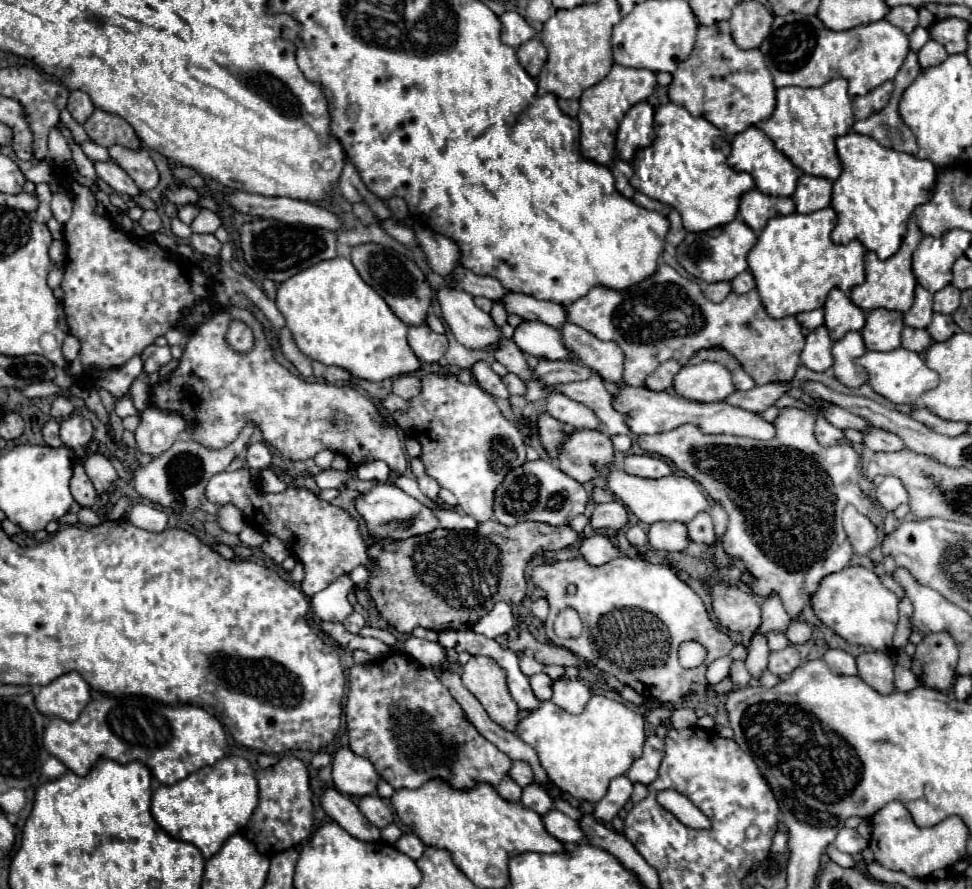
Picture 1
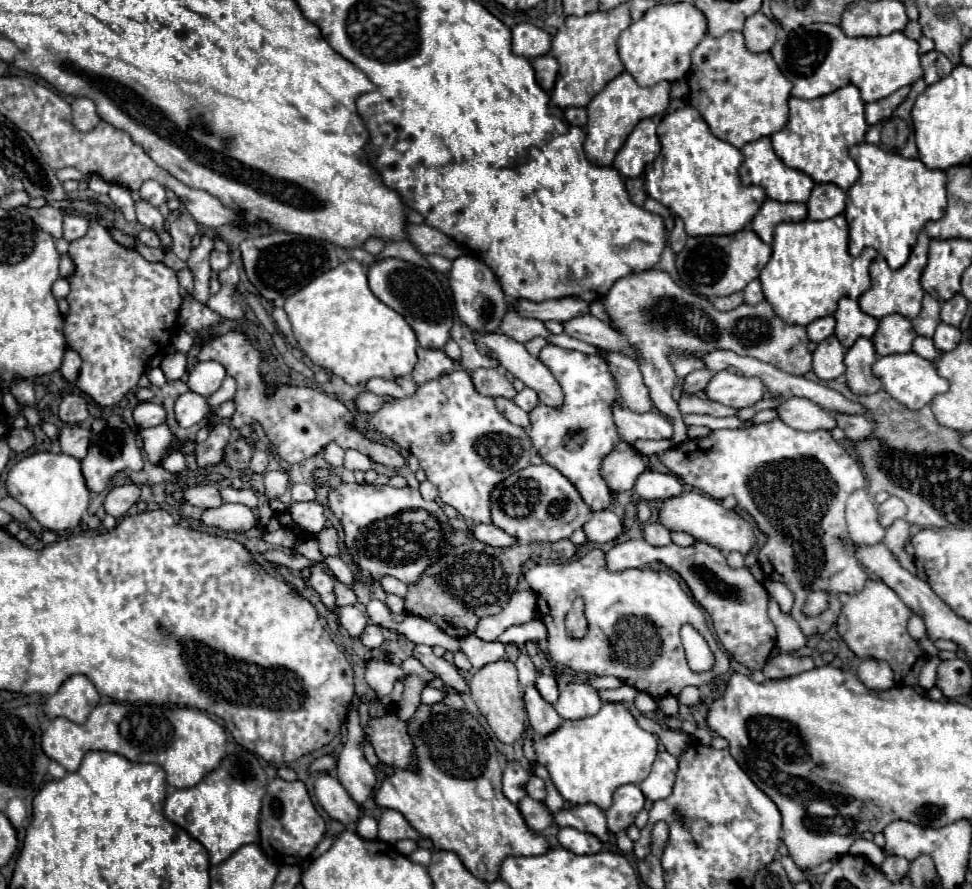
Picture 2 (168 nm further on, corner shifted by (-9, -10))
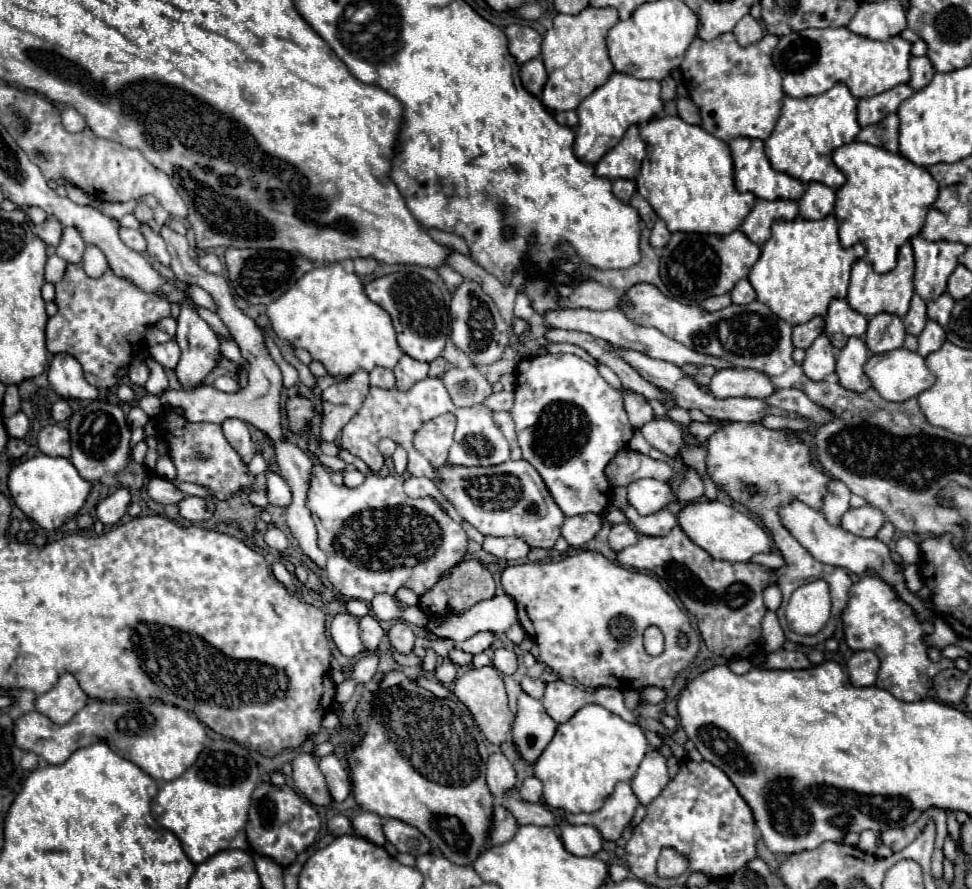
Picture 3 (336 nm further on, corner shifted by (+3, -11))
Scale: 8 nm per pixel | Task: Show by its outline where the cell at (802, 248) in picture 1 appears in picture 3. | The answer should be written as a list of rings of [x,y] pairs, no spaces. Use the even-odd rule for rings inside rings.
[[[829,215],[819,221],[793,219],[771,225],[771,237],[761,247],[761,257],[749,273],[749,281],[757,291],[757,299],[787,321],[789,325],[807,323],[813,317],[823,317],[827,305],[835,297],[845,297],[849,287],[851,265],[865,255],[865,247],[853,245],[843,249],[837,237],[837,219]]]

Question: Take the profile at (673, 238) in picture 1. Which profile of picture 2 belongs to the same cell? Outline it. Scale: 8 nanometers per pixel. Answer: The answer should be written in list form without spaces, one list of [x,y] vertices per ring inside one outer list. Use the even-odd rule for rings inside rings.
[[[675,218],[675,228],[669,232],[669,244],[671,244],[671,250],[673,252],[681,252],[681,248],[685,246],[685,240],[687,240],[687,234],[683,230],[683,222],[679,218]]]

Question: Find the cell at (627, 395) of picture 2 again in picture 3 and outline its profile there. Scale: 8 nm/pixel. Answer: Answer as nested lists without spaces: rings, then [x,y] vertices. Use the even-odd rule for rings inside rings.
[[[621,389],[621,395],[623,395],[623,405],[629,415],[629,421],[635,429],[639,429],[643,423],[647,423],[655,417],[649,401],[645,397],[641,397],[639,393],[633,393],[629,389]]]

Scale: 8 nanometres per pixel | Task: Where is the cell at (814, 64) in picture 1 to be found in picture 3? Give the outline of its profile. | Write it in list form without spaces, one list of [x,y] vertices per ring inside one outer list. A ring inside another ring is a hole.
[[[847,27],[803,29],[799,33],[779,37],[773,51],[775,69],[783,77],[783,91],[795,99],[821,95],[835,83],[845,83],[855,99],[879,95],[895,85],[909,83],[909,57],[911,43],[899,35],[889,41],[875,41],[851,33]]]

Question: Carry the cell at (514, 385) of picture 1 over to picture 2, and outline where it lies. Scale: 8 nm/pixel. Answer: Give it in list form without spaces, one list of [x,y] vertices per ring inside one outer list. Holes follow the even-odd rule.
[[[477,368],[471,372],[471,380],[475,390],[481,396],[491,396],[491,398],[513,398],[517,392],[513,384],[505,378],[505,374],[497,368]]]

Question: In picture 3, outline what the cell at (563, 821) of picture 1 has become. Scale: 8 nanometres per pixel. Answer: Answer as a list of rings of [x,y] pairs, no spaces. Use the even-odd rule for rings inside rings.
[[[565,825],[559,833],[561,841],[565,841],[565,849],[577,857],[591,857],[603,845],[599,831],[591,825]]]

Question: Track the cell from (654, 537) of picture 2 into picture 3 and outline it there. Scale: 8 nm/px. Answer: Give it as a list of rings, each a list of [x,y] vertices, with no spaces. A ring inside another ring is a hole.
[[[621,523],[621,525],[615,525],[609,533],[609,547],[613,551],[619,551],[623,547],[629,547],[629,545],[635,545],[639,541],[639,535],[637,531],[629,525],[629,523]]]

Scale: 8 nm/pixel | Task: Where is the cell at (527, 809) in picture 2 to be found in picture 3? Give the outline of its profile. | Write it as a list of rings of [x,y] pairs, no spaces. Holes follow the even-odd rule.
[[[495,803],[489,845],[501,845],[501,843],[509,841],[509,837],[513,837],[513,833],[517,833],[515,817],[509,813],[509,809],[505,809],[505,805]]]

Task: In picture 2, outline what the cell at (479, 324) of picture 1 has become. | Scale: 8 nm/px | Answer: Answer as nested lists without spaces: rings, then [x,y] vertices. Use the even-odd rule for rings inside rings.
[[[501,332],[483,334],[481,340],[489,346],[491,354],[501,362],[505,370],[509,370],[515,378],[519,378],[525,386],[533,388],[539,394],[541,404],[549,406],[561,406],[561,386],[557,384],[555,376],[541,364],[541,360],[533,358],[523,344],[517,344],[515,340],[509,340]]]

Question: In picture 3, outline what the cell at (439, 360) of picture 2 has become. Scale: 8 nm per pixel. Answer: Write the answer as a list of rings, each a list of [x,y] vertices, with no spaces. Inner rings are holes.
[[[403,355],[393,371],[395,371],[395,379],[397,379],[397,389],[407,391],[413,387],[413,383],[427,377],[429,363],[421,363],[421,361],[411,359],[409,355]]]

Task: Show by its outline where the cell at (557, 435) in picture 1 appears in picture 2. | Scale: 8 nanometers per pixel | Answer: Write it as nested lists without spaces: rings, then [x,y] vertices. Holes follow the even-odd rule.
[[[547,344],[541,350],[539,360],[561,384],[563,404],[559,408],[535,406],[529,412],[531,442],[543,462],[557,468],[577,488],[583,502],[593,512],[605,510],[611,506],[611,490],[601,476],[601,462],[621,442],[613,422],[613,404],[621,398],[617,392],[617,382],[601,358],[583,352]]]

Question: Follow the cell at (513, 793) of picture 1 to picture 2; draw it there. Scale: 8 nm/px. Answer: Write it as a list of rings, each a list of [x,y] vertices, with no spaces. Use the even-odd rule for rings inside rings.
[[[507,762],[505,770],[503,770],[503,794],[517,804],[519,800],[523,800],[527,796],[525,792],[525,784],[529,780],[529,772],[525,770],[525,766],[521,766],[519,762]]]

